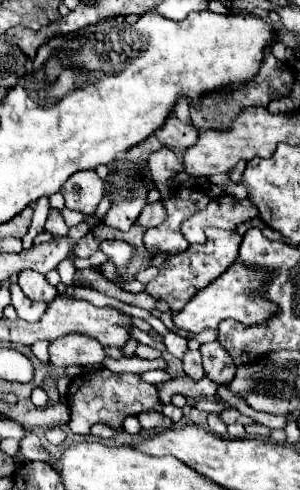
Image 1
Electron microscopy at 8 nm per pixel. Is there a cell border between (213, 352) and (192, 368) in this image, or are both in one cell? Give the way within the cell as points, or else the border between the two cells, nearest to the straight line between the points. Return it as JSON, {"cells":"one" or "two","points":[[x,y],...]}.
{"cells":"two","points":[[199,350],[202,356],[202,365],[206,375]]}

